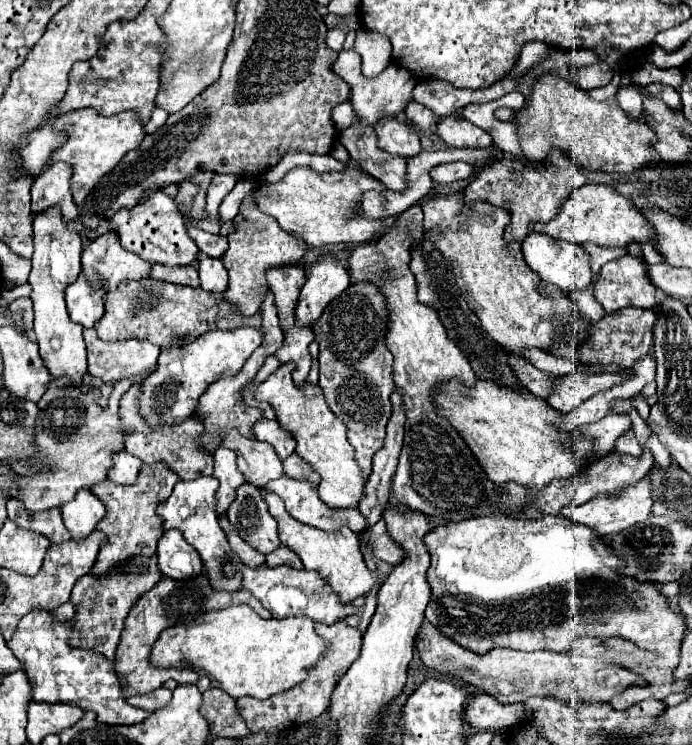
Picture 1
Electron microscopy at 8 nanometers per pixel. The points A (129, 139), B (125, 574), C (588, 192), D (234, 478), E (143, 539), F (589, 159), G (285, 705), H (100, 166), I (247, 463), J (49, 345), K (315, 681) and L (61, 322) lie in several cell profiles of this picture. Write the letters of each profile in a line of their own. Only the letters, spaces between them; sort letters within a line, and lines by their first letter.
A H
B
C
D
E
F
G K
I
J L

